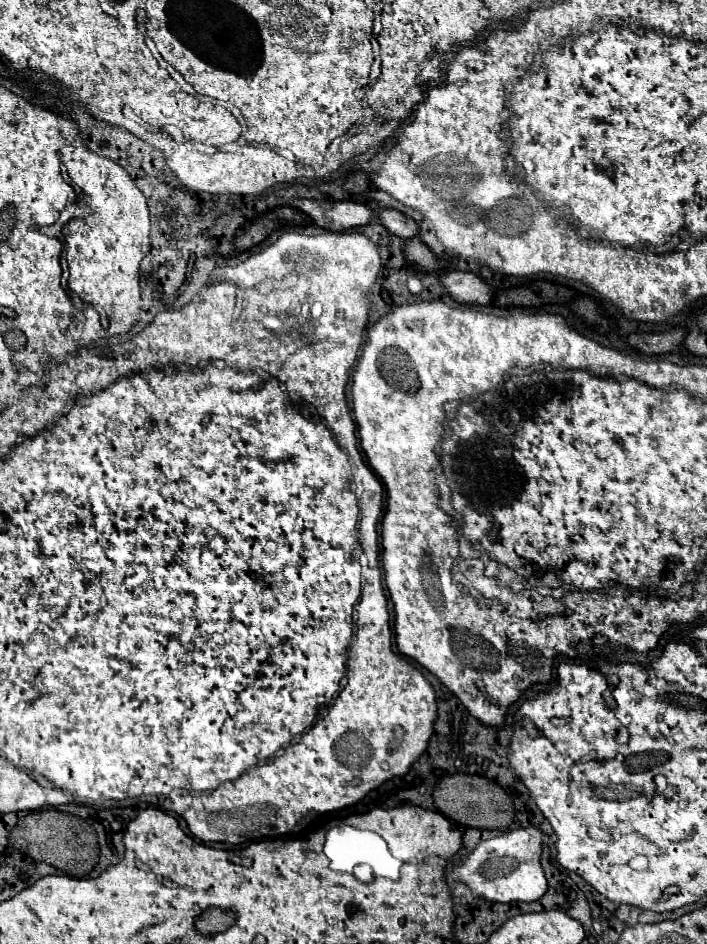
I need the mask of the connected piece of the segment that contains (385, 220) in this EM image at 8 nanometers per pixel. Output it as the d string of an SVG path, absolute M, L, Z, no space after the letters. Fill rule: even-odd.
M382 209L378 213L382 225L394 233L396 237L402 237L402 239L410 239L410 237L416 237L418 235L418 225L414 219L406 217L404 213L396 211L396 209Z

